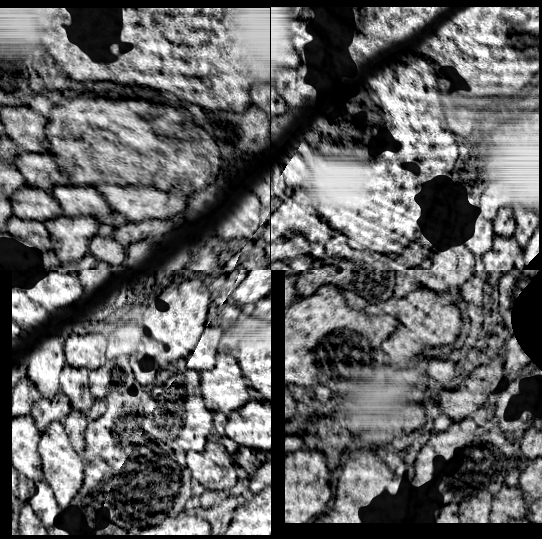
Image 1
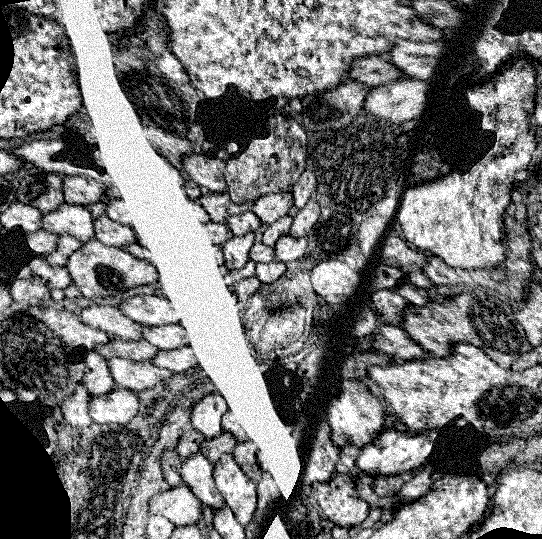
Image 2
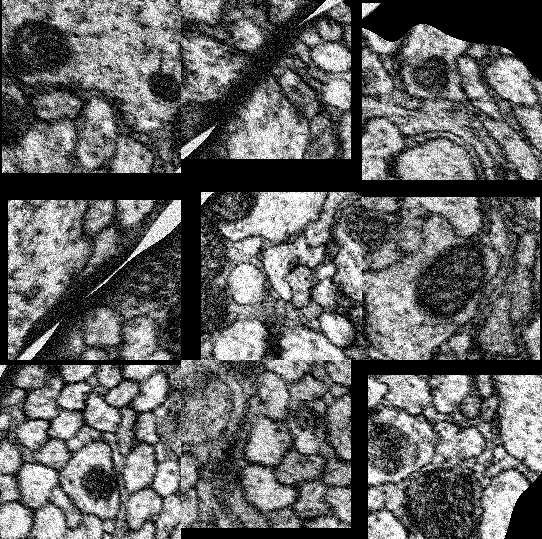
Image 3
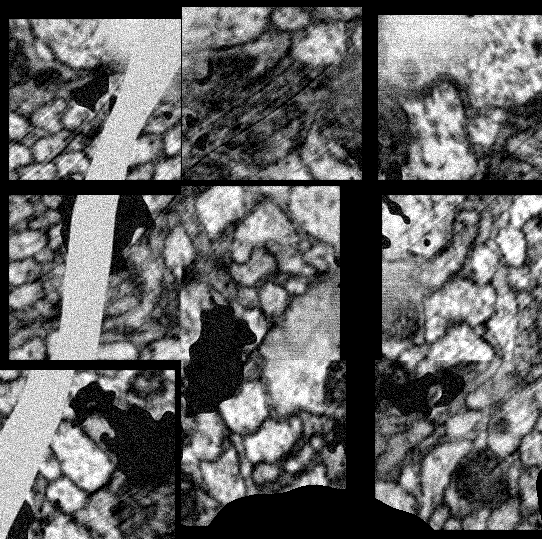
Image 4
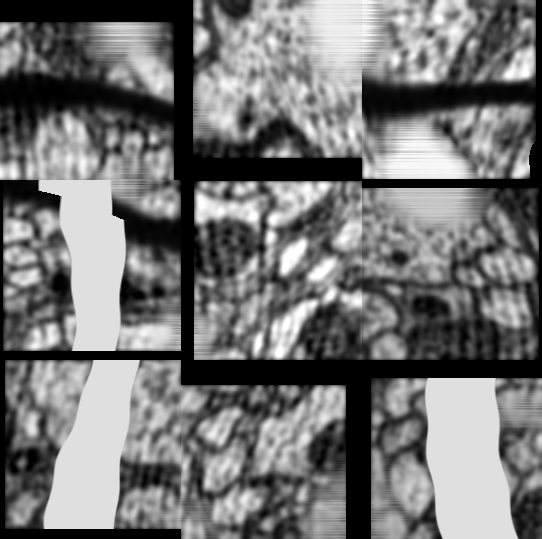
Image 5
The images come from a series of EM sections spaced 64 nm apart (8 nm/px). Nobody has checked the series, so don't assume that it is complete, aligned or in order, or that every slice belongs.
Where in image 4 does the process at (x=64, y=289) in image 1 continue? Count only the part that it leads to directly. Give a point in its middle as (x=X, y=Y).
(x=19, y=246)

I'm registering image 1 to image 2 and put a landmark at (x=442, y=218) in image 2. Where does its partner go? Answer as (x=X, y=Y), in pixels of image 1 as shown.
(x=363, y=207)

